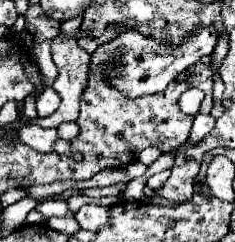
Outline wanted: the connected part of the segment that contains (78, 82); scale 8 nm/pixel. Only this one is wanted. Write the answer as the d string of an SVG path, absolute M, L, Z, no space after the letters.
M61 37L53 41L51 53L59 69L53 89L61 95L61 105L49 117L36 117L35 119L21 117L22 125L33 123L41 127L59 127L61 123L77 121L79 117L79 103L81 103L81 95L87 85L91 55L83 51L75 39L61 39Z

